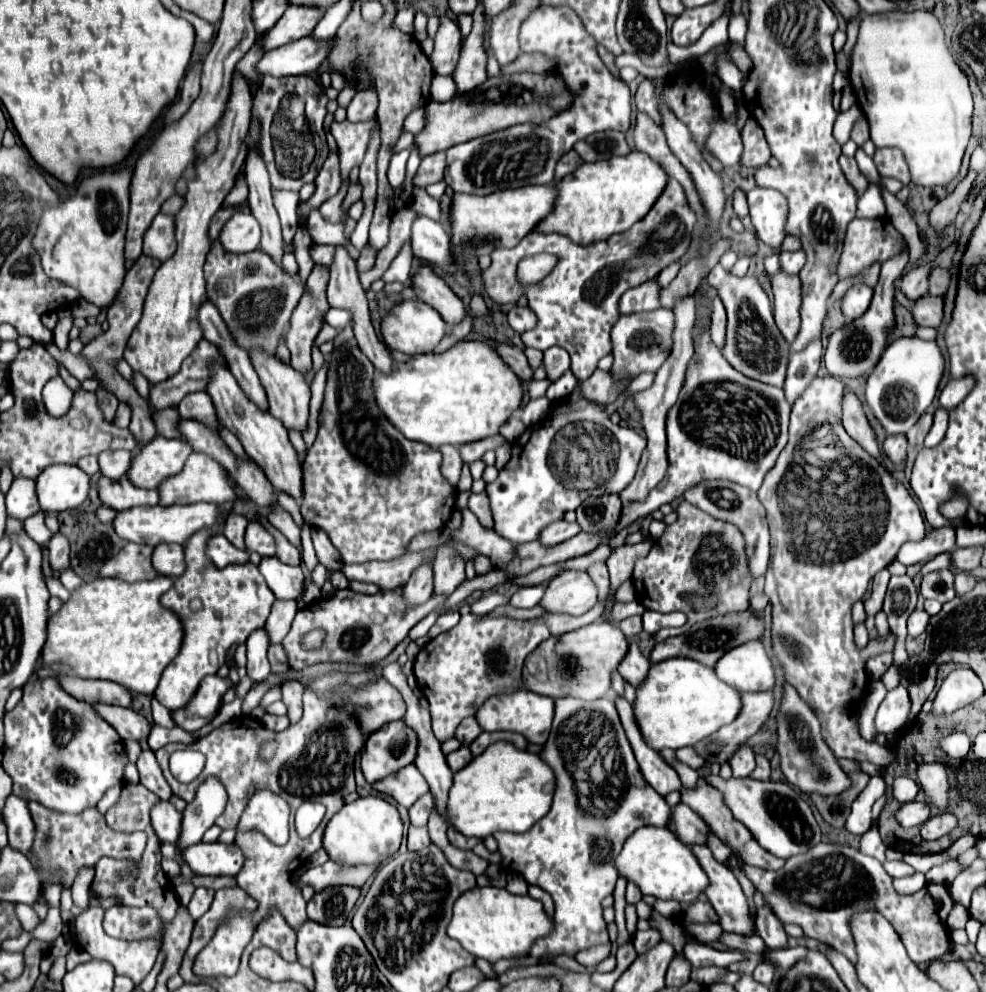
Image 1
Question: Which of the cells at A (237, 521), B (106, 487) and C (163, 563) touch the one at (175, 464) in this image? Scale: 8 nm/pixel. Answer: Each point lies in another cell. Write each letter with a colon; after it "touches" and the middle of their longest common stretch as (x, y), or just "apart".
A: apart
B: touches (138, 485)
C: apart

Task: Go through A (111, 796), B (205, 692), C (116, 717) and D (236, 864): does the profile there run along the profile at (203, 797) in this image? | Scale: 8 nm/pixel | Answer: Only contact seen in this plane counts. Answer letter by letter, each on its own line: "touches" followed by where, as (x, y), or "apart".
A: apart
B: apart
C: apart
D: touches (192, 845)

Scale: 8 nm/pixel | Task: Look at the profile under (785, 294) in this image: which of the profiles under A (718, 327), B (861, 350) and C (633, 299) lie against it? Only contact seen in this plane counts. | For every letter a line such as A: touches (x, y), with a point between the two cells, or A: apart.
A: apart
B: apart
C: apart

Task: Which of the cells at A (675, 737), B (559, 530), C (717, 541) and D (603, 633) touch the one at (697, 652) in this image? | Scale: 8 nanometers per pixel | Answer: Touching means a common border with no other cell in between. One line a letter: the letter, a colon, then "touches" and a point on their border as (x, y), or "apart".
A: touches (684, 657)
B: apart
C: touches (700, 621)
D: apart

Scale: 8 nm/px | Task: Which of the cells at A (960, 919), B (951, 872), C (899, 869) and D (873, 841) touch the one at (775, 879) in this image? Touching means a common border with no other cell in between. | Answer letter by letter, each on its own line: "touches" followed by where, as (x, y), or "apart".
A: touches (947, 916)
B: touches (938, 882)
C: touches (887, 871)
D: touches (870, 856)

